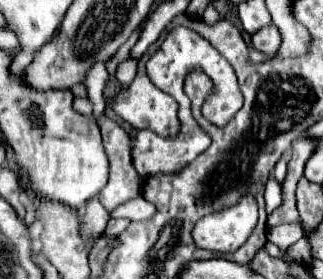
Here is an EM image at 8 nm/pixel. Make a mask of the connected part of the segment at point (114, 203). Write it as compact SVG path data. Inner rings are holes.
M101 116L99 126L105 154L109 158L109 182L99 192L99 200L107 212L113 212L119 204L141 194L143 180L131 164L131 136L107 116Z

